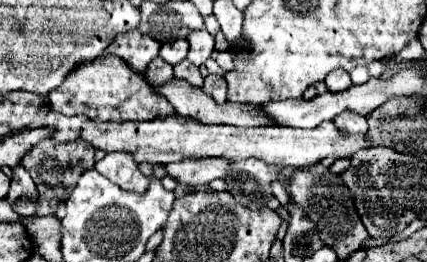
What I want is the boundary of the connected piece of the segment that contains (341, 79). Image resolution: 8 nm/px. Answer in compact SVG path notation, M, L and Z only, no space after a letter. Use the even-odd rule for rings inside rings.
M334 69L330 75L326 75L324 83L326 83L328 91L332 91L332 93L340 93L340 91L346 91L352 87L350 73L344 69Z

